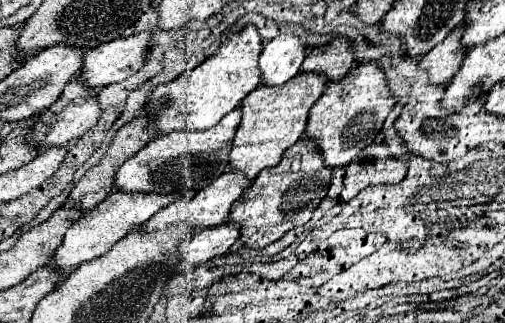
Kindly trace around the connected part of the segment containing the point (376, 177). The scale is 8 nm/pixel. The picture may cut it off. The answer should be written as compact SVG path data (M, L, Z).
M384 143L372 147L378 151L366 151L346 167L340 201L350 201L368 185L398 185L406 177L406 161L394 159Z

